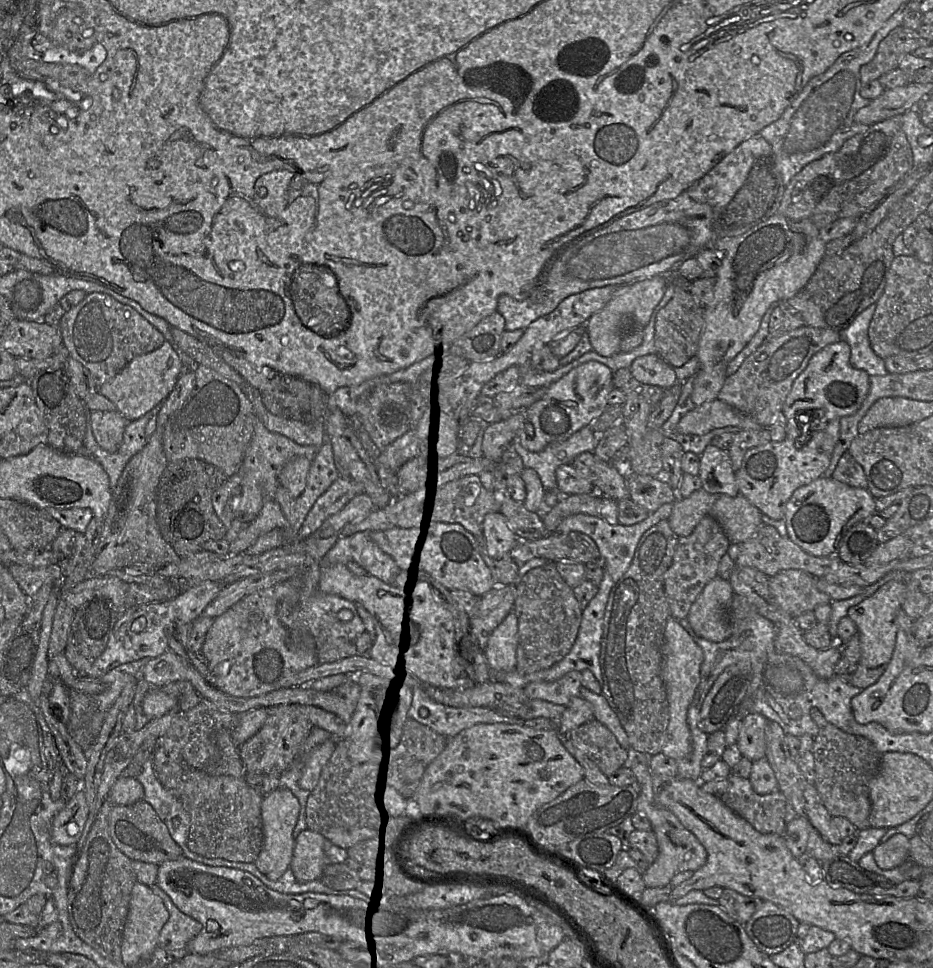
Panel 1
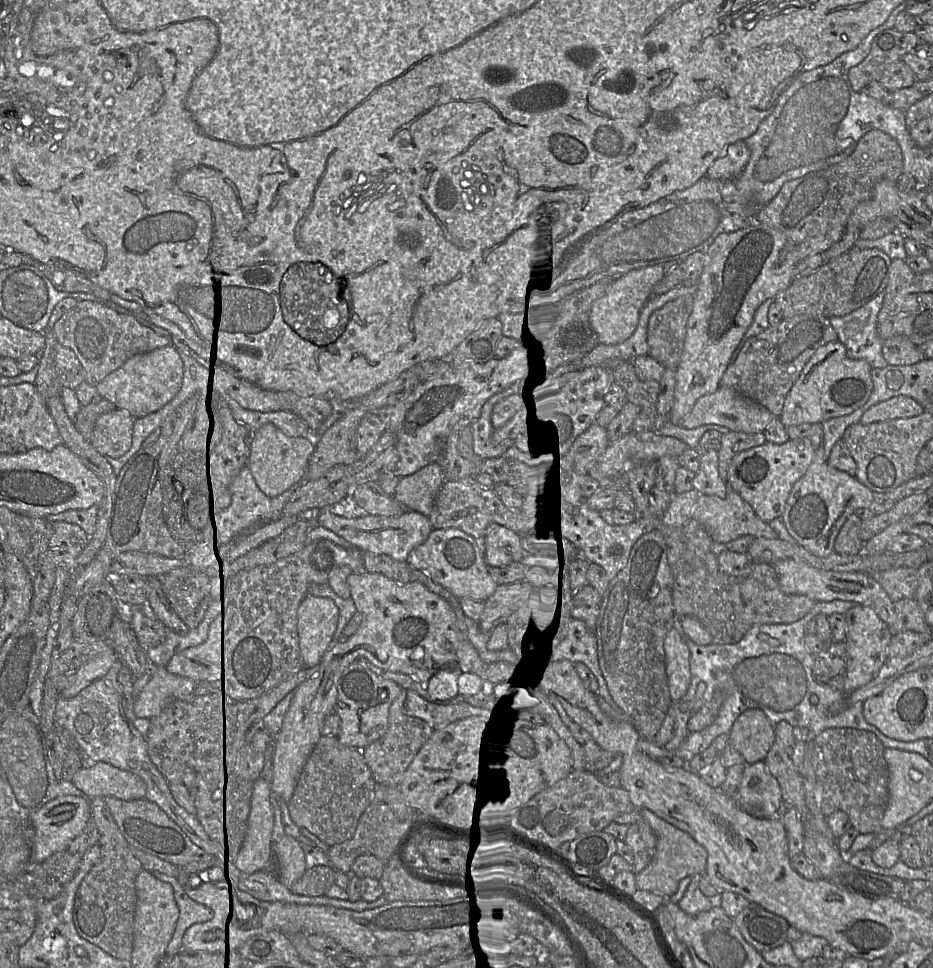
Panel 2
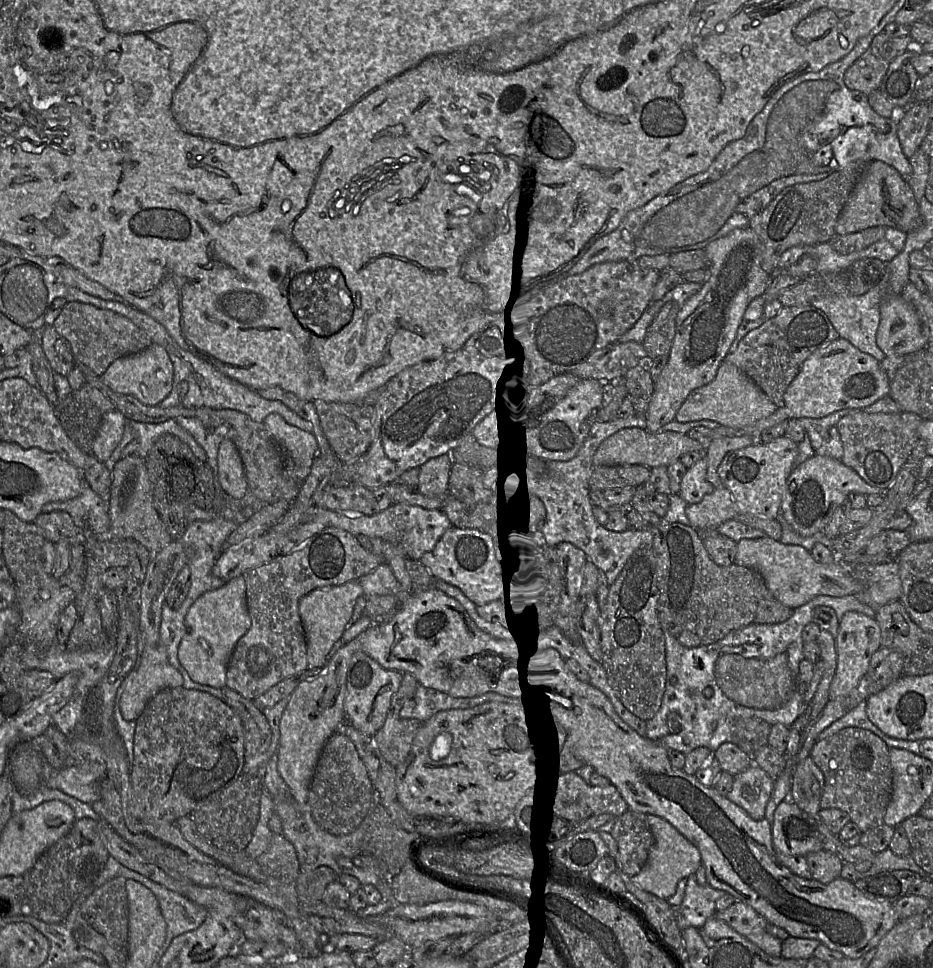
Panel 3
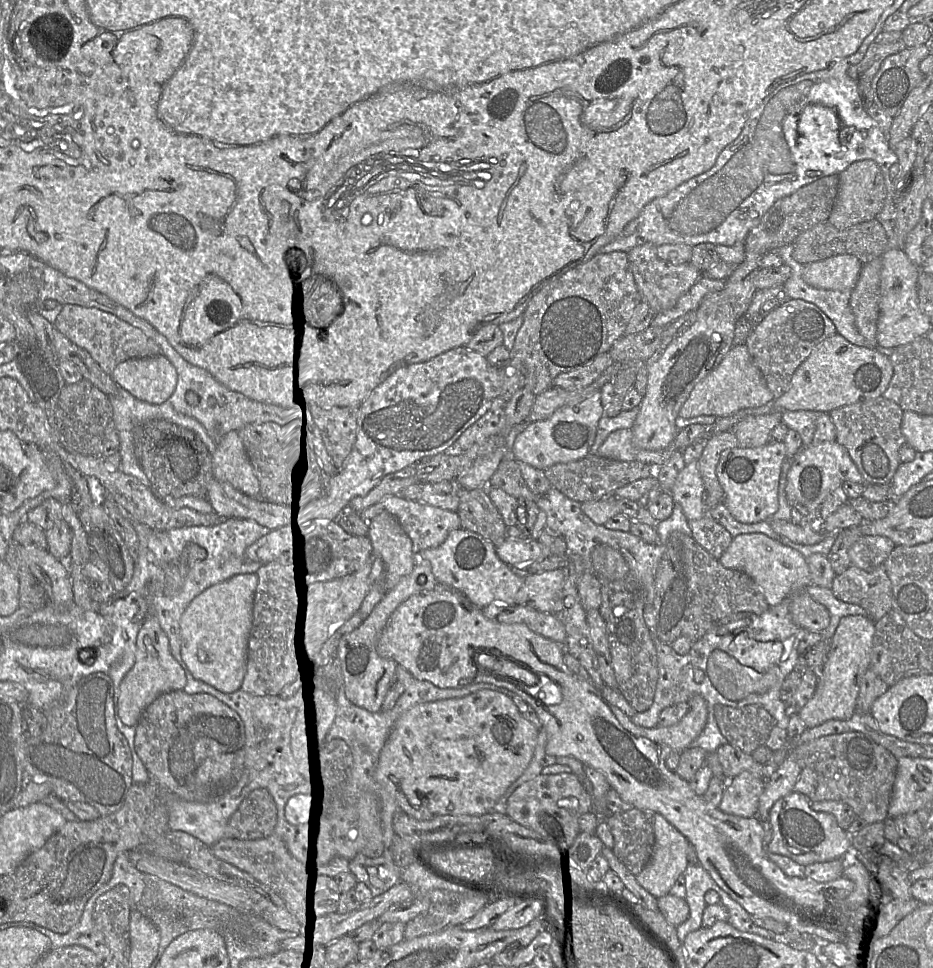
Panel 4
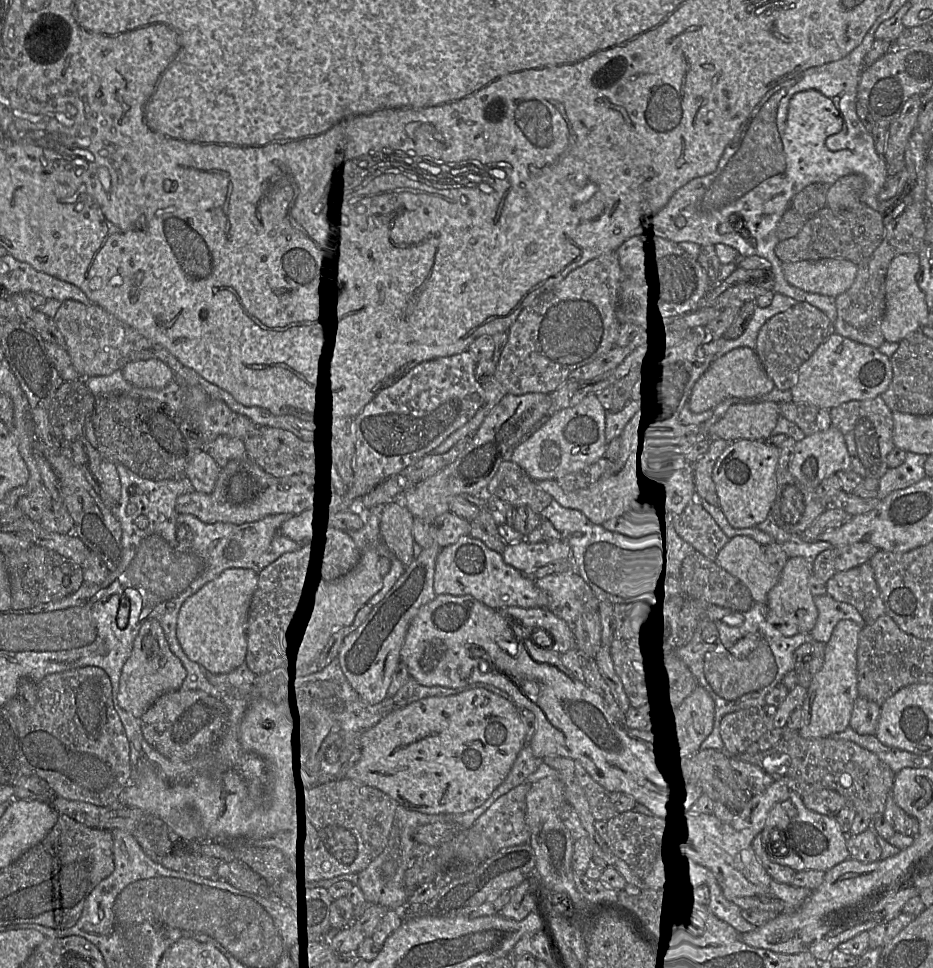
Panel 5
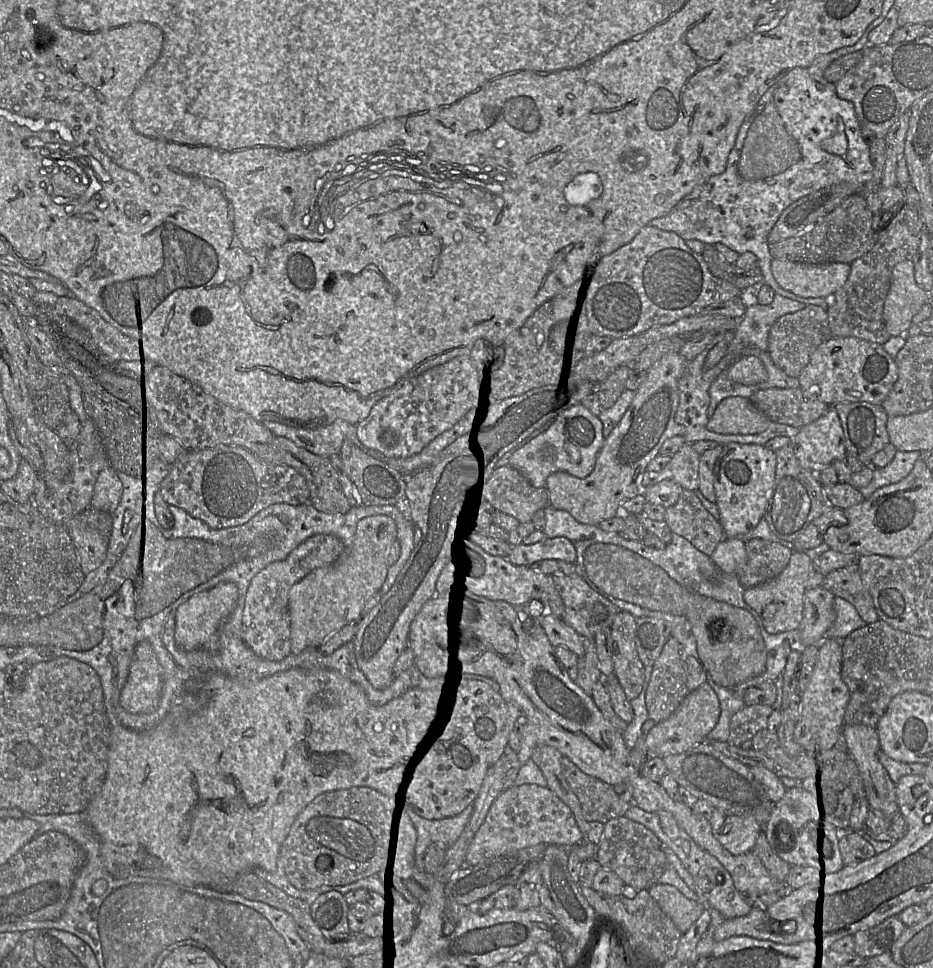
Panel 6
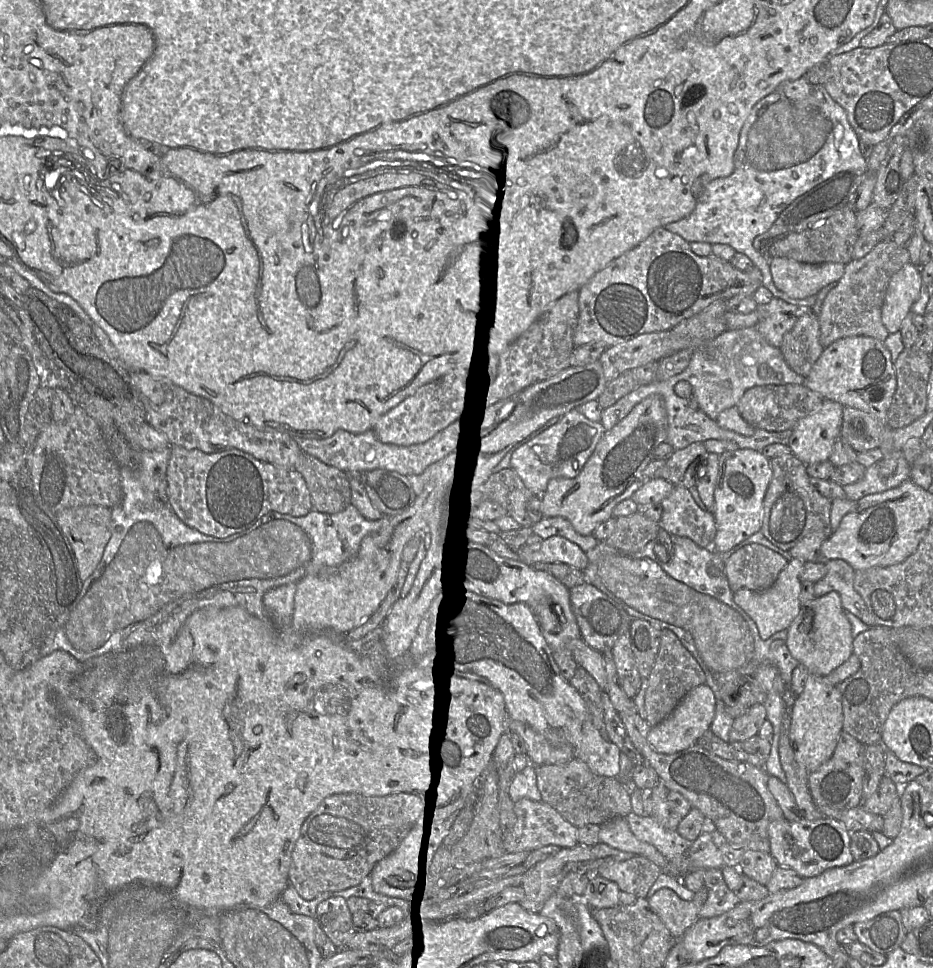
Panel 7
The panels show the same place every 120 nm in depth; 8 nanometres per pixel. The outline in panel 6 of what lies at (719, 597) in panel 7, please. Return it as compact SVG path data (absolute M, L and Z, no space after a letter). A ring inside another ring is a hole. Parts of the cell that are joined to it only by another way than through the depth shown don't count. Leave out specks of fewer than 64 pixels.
M547 506L544 512L546 524L543 532L546 537L566 537L574 543L577 573L594 590L636 619L655 617L668 622L672 637L678 640L689 655L700 661L706 682L716 692L720 704L718 721L705 741L727 741L731 717L745 706L745 690L768 680L775 681L783 674L790 652L798 651L802 654L806 648L798 629L769 634L764 627L759 627L754 618L756 612L744 601L745 588L737 575L722 571L710 556L699 551L682 536L672 533L672 539L665 549L657 550L642 541L628 540L618 532L605 532L597 525L582 524L567 511Z

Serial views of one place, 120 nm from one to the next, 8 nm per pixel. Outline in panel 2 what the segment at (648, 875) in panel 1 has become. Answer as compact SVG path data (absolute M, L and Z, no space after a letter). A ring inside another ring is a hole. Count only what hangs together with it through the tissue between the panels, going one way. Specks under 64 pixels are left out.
M649 809L638 810L656 836L656 850L650 863L642 871L635 874L637 888L669 897L677 891L679 882L683 878L705 873L707 851L687 832L660 818Z

